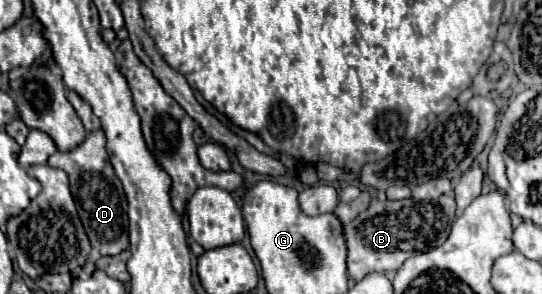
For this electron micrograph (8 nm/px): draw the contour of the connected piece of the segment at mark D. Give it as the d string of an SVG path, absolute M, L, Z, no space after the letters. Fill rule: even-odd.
M90 131L80 145L66 153L56 151L48 159L48 165L68 173L72 197L76 201L76 209L80 213L80 221L88 233L92 249L100 255L118 255L128 249L128 201L122 183L108 161L104 131Z

